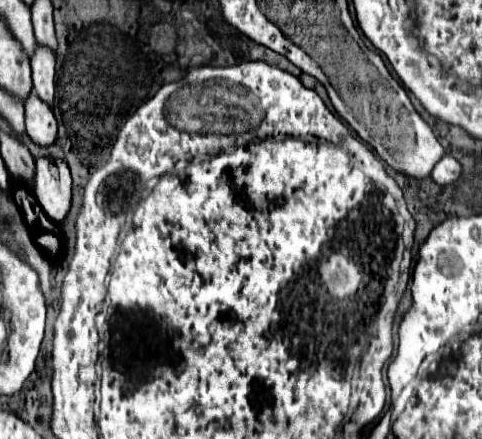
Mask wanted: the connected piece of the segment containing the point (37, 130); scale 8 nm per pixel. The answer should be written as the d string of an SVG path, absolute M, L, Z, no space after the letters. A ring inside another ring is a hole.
M30 93L28 101L24 101L24 113L26 113L26 131L36 143L50 145L56 141L58 127L52 107L46 101L40 101L36 93Z

